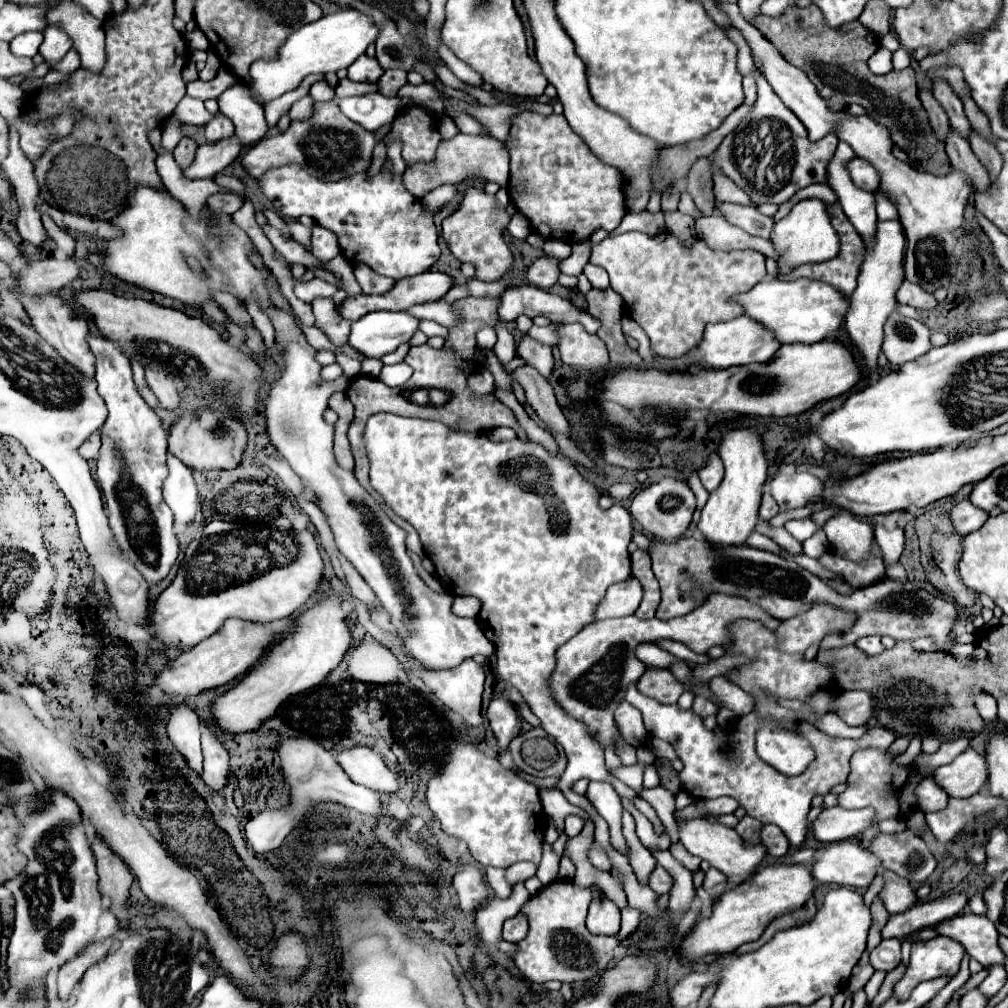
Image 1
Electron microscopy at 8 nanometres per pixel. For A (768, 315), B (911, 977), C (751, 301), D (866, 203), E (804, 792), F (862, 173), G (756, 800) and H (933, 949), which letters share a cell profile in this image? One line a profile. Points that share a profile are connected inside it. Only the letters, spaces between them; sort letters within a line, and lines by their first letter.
A C
B H
D
E G
F

